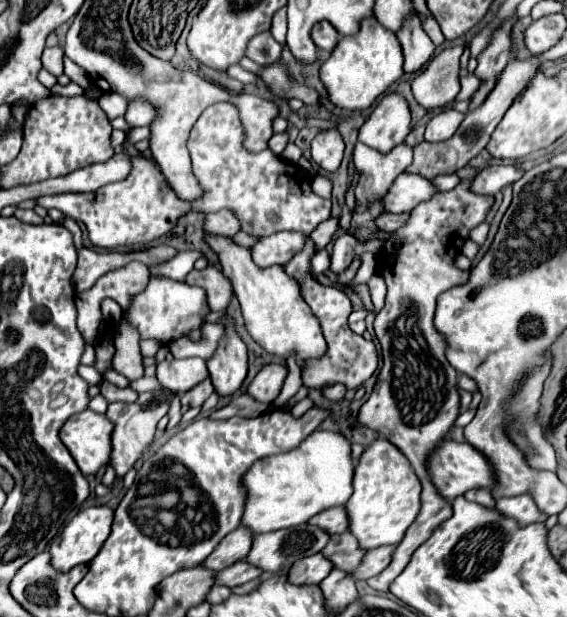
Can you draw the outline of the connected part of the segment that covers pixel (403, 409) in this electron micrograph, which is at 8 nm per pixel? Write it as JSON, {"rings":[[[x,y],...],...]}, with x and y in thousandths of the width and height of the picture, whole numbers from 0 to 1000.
{"rings":[[[813,292],[795,311],[774,311],[767,321],[743,327],[721,344],[718,360],[686,379],[679,399],[661,412],[661,441],[683,460],[683,480],[675,502],[661,512],[658,532],[675,571],[675,596],[665,609],[665,622],[633,661],[630,681],[637,690],[654,694],[697,720],[725,749],[735,775],[746,784],[743,830],[718,856],[711,878],[697,888],[690,914],[672,930],[647,940],[665,959],[683,959],[693,937],[718,917],[732,888],[750,878],[760,862],[795,836],[795,817],[771,801],[750,762],[753,736],[781,713],[799,684],[810,674],[810,635],[806,600],[785,580],[781,545],[764,528],[771,480],[799,464],[824,457],[827,441],[802,431],[802,415],[813,412],[817,392],[827,376],[855,360],[873,318],[831,311],[831,292]]]}

